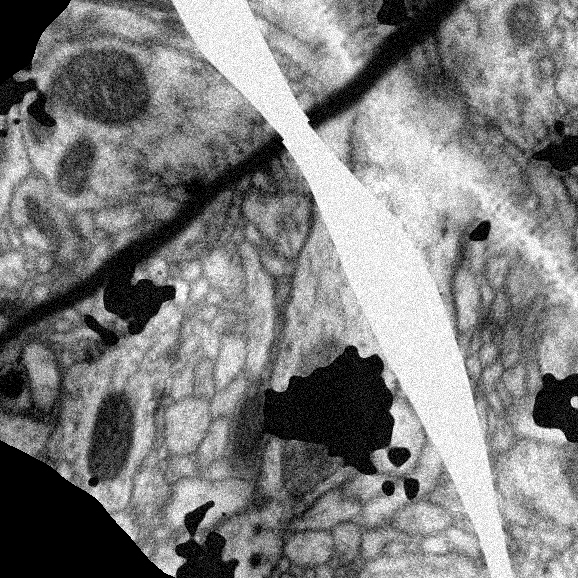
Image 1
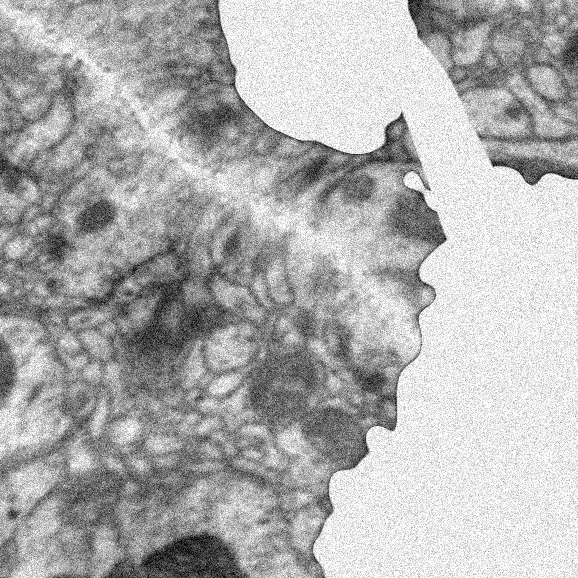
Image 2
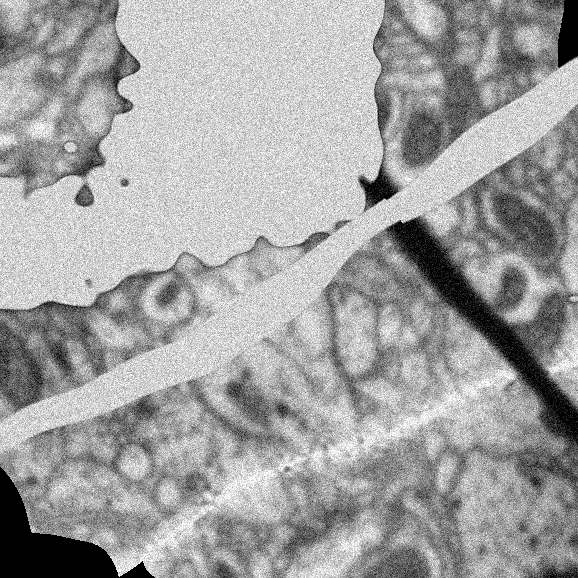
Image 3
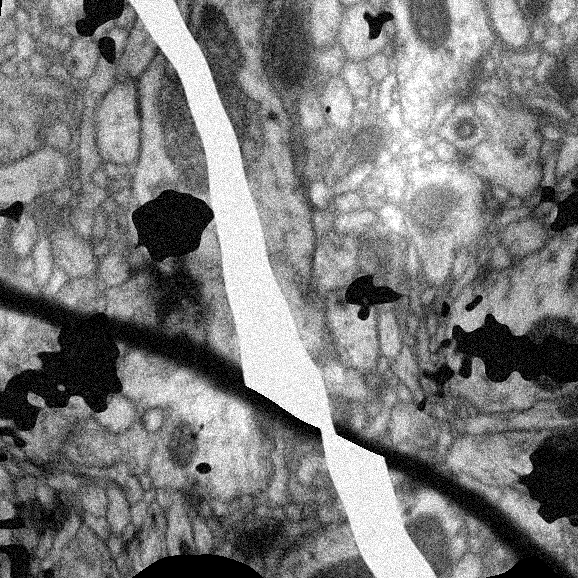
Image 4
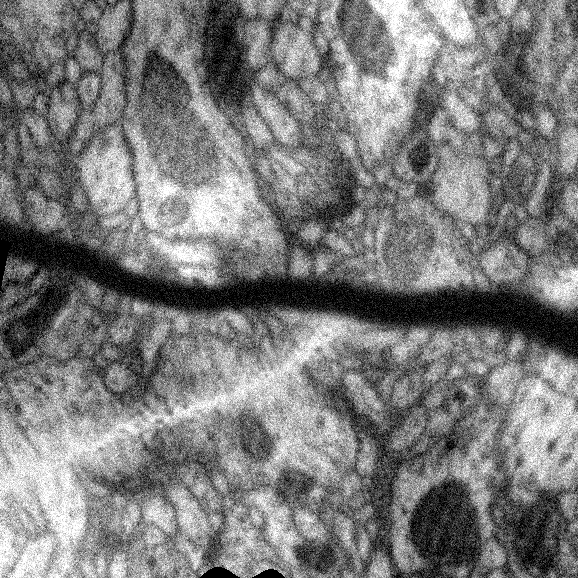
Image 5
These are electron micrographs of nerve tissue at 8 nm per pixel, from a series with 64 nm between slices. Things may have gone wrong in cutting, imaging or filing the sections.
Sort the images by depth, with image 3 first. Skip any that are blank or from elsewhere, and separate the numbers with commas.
3, 1, 4, 5, 2

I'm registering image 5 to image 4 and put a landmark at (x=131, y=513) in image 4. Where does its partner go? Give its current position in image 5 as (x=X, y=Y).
(x=205, y=522)

